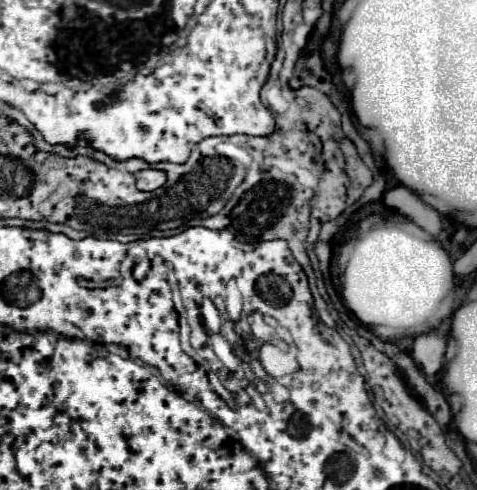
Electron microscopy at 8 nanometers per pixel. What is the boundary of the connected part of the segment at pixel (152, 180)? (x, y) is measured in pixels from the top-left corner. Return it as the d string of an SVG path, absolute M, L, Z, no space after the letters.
M156 169L138 171L134 177L136 177L136 187L140 191L154 191L154 189L162 187L166 181L166 175L162 171L156 171Z

